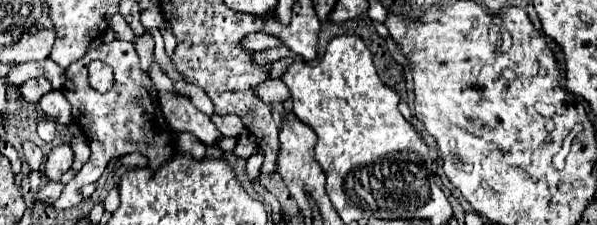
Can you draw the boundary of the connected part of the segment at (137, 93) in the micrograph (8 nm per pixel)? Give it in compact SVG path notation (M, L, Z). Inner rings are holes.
M115 39L111 43L101 43L101 47L89 49L81 61L73 63L65 71L65 75L67 75L67 81L65 81L65 89L61 89L61 91L73 107L73 123L79 125L79 129L83 131L83 135L89 141L91 157L83 165L83 169L73 177L73 181L69 181L65 185L61 197L55 201L55 209L67 209L67 207L79 205L83 201L81 187L95 183L101 177L101 173L105 171L107 163L119 155L137 151L149 159L149 169L161 169L161 165L167 163L175 155L175 141L173 141L171 129L159 109L157 89L155 89L149 73L141 69L139 55L137 55L133 43L127 43L121 39ZM91 61L103 61L115 73L115 83L105 95L97 93L89 85L87 67Z

